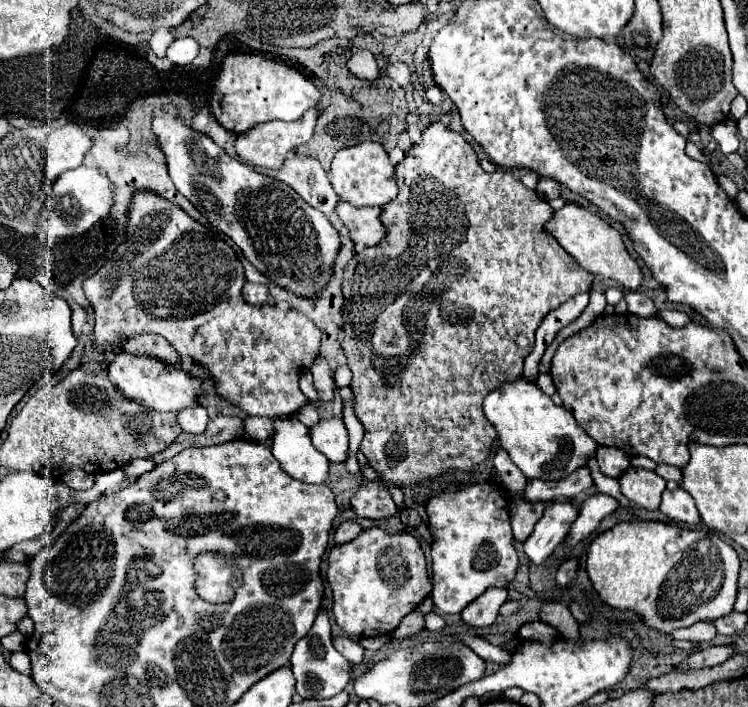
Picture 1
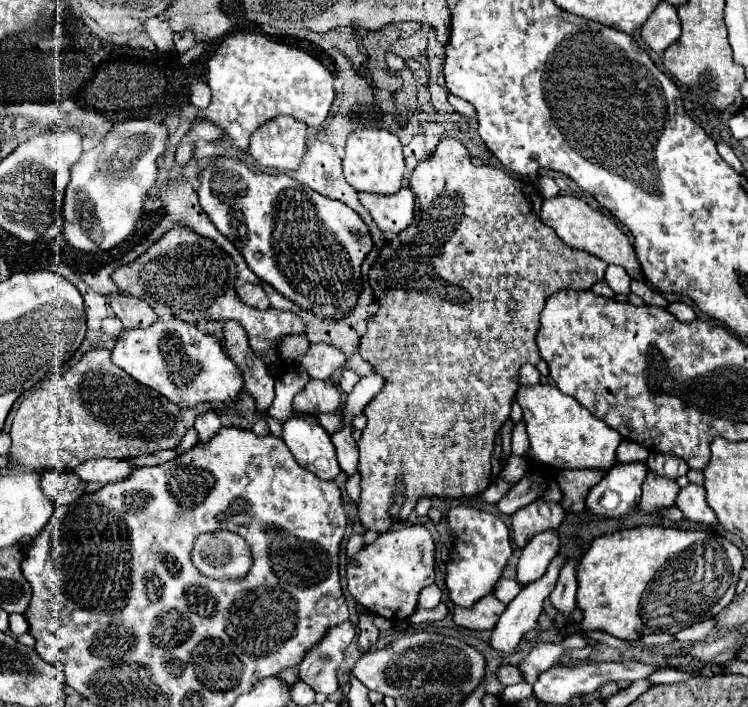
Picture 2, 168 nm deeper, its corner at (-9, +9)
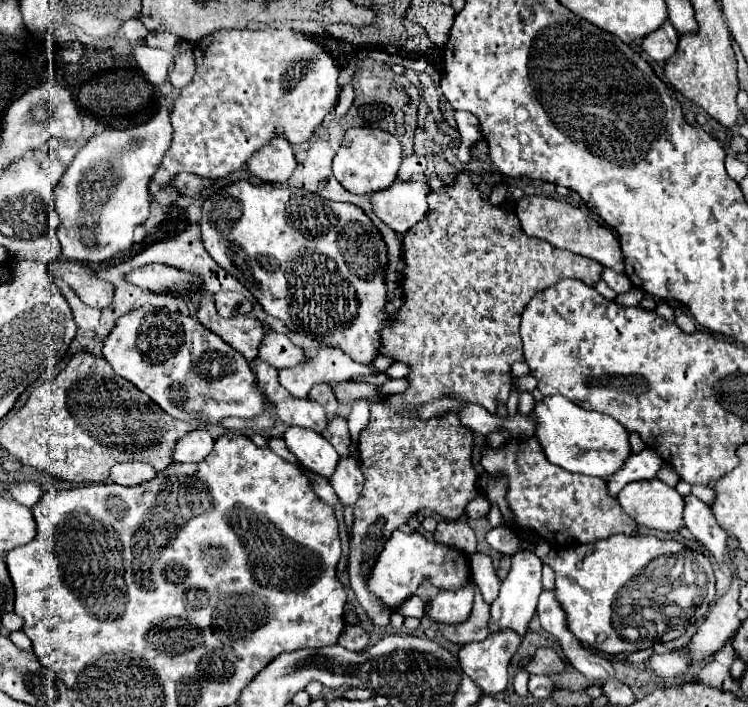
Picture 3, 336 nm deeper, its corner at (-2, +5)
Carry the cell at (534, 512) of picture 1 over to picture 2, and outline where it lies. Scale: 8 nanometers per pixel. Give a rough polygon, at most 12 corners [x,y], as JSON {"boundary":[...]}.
{"boundary":[[534,501],[512,515],[514,543],[522,549],[540,531],[558,531],[560,503]]}

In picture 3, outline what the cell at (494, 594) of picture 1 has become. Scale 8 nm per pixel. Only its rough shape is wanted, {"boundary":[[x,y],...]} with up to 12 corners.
{"boundary":[[475,591],[467,621],[439,625],[445,639],[473,643],[489,637],[490,605]]}

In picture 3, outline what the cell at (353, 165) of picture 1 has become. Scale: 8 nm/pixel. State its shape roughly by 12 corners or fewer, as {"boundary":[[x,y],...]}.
{"boundary":[[353,127],[333,159],[353,195],[395,183],[401,143],[381,129]]}

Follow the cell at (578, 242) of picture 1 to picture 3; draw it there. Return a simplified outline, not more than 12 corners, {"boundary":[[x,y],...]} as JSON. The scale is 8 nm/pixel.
{"boundary":[[525,195],[523,231],[621,275],[623,251],[579,207]]}

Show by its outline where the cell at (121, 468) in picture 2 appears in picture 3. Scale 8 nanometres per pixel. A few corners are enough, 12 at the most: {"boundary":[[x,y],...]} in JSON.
{"boundary":[[117,463],[109,481],[137,485],[157,471],[147,463]]}

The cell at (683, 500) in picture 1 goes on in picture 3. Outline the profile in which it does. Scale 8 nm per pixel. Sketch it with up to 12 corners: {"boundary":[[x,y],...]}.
{"boundary":[[685,497],[683,521],[697,541],[723,557],[727,535],[711,509]]}

